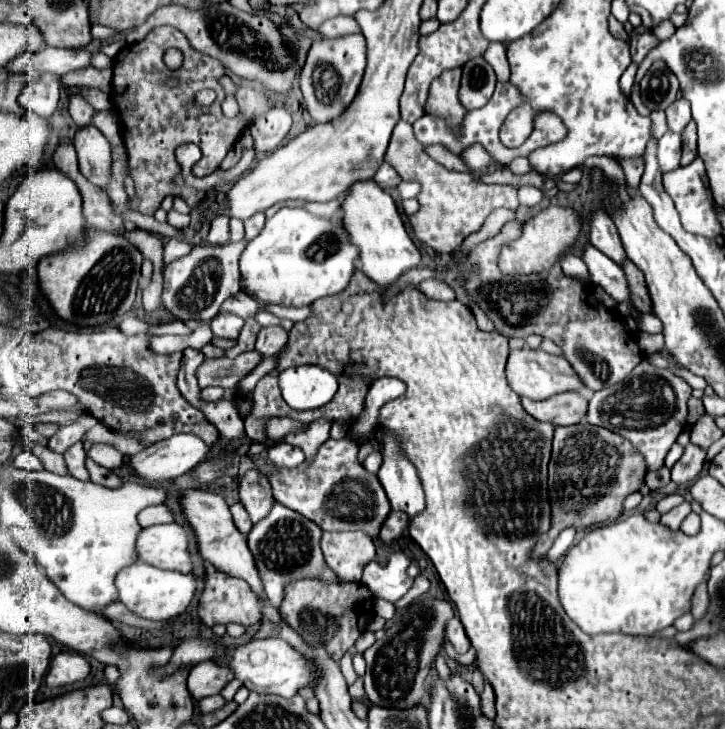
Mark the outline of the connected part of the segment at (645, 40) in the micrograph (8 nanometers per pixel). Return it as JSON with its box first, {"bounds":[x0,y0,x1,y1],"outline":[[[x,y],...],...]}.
{"bounds":[630,32,660,64],"outline":[[[644,32],[640,36],[632,36],[630,40],[630,54],[632,54],[632,62],[640,64],[644,60],[644,56],[656,48],[660,44],[660,40],[652,34],[652,32]]]}

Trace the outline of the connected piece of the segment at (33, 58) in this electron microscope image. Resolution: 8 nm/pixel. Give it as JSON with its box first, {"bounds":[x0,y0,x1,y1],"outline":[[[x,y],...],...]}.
{"bounds":[8,46,92,76],"outline":[[[46,46],[40,52],[24,52],[18,58],[14,58],[8,66],[10,72],[52,72],[58,76],[64,76],[72,70],[82,70],[92,66],[92,52],[88,50],[66,50],[66,48],[54,48]]]}

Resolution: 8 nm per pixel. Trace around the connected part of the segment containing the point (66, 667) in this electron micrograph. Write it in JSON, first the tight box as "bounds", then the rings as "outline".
{"bounds":[46,652,90,688],"outline":[[[62,652],[54,656],[50,670],[46,674],[48,688],[62,688],[68,684],[76,684],[90,674],[90,664],[82,654],[76,652]]]}

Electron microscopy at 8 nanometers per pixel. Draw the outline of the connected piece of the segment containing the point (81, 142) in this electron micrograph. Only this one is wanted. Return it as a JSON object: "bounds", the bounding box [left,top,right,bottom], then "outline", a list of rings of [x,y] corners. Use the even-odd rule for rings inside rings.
{"bounds":[74,126,112,190],"outline":[[[96,126],[80,128],[74,138],[74,148],[78,164],[82,166],[82,176],[94,186],[106,190],[112,174],[112,148],[104,134]]]}

